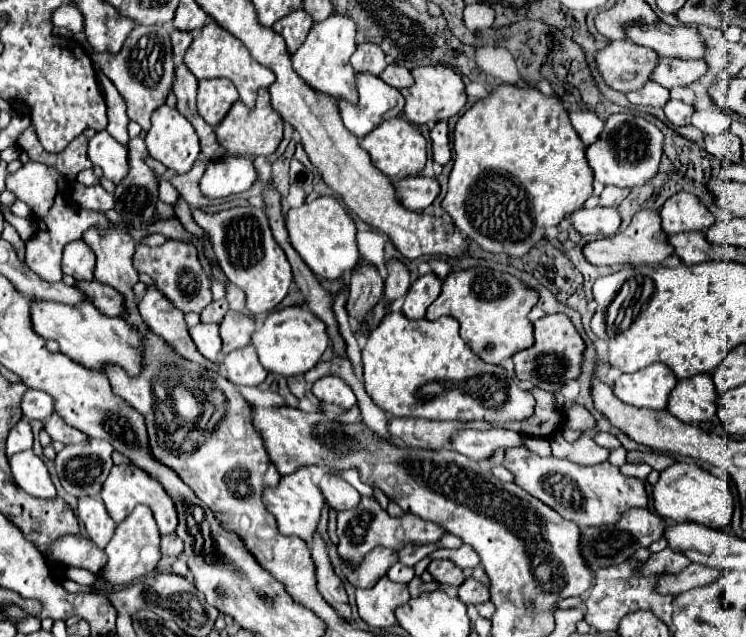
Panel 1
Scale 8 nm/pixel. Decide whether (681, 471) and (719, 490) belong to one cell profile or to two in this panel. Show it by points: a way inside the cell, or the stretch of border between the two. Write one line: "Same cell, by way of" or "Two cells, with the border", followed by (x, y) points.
Same cell, by way of (690, 469)

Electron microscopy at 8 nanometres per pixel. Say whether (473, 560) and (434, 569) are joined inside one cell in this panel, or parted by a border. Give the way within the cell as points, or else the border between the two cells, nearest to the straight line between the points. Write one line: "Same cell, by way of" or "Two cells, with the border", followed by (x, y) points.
Two cells, with the border (432, 560), (451, 560), (452, 562), (454, 562), (454, 564), (456, 564), (456, 566), (459, 566), (463, 570), (464, 575), (467, 579)

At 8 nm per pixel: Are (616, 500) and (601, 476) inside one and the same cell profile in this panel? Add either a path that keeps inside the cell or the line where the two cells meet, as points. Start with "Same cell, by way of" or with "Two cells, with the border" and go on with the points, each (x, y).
Same cell, by way of (604, 489)

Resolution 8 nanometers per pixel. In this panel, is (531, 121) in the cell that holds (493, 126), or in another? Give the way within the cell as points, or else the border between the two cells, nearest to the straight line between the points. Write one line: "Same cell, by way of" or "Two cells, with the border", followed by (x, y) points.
Same cell, by way of (513, 132)

